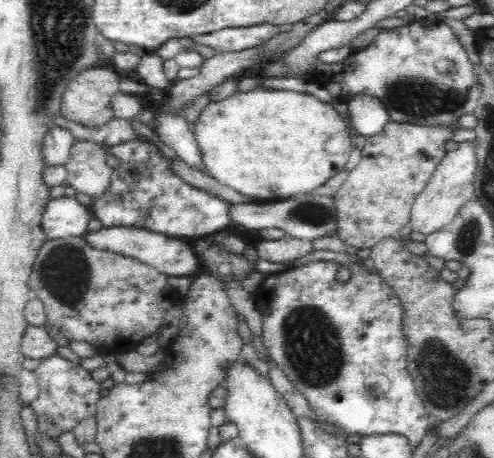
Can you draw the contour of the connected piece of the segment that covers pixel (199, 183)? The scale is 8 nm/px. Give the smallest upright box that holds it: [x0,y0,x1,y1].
[174,159,271,203]

